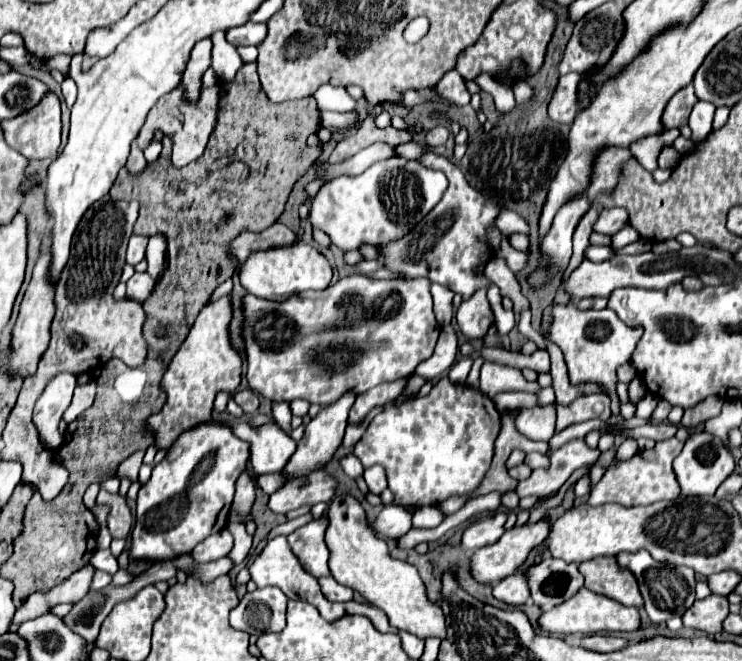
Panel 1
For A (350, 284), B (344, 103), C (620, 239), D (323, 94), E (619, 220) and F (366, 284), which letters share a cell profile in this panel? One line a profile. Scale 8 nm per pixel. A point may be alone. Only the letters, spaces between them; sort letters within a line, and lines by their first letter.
A F
B D
C
E

